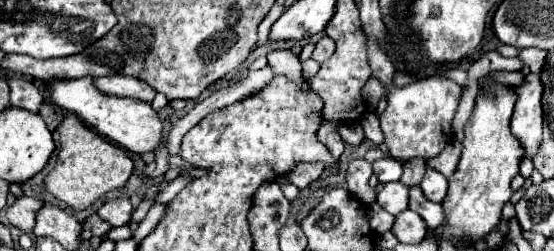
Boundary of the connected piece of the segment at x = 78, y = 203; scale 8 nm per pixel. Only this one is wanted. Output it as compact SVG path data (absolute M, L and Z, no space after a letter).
M67 116L59 124L59 134L61 134L59 160L55 170L49 172L45 178L45 188L57 200L65 202L73 210L85 210L109 190L125 186L133 172L133 160L129 158L127 150L107 142L91 128L83 126L77 116Z

